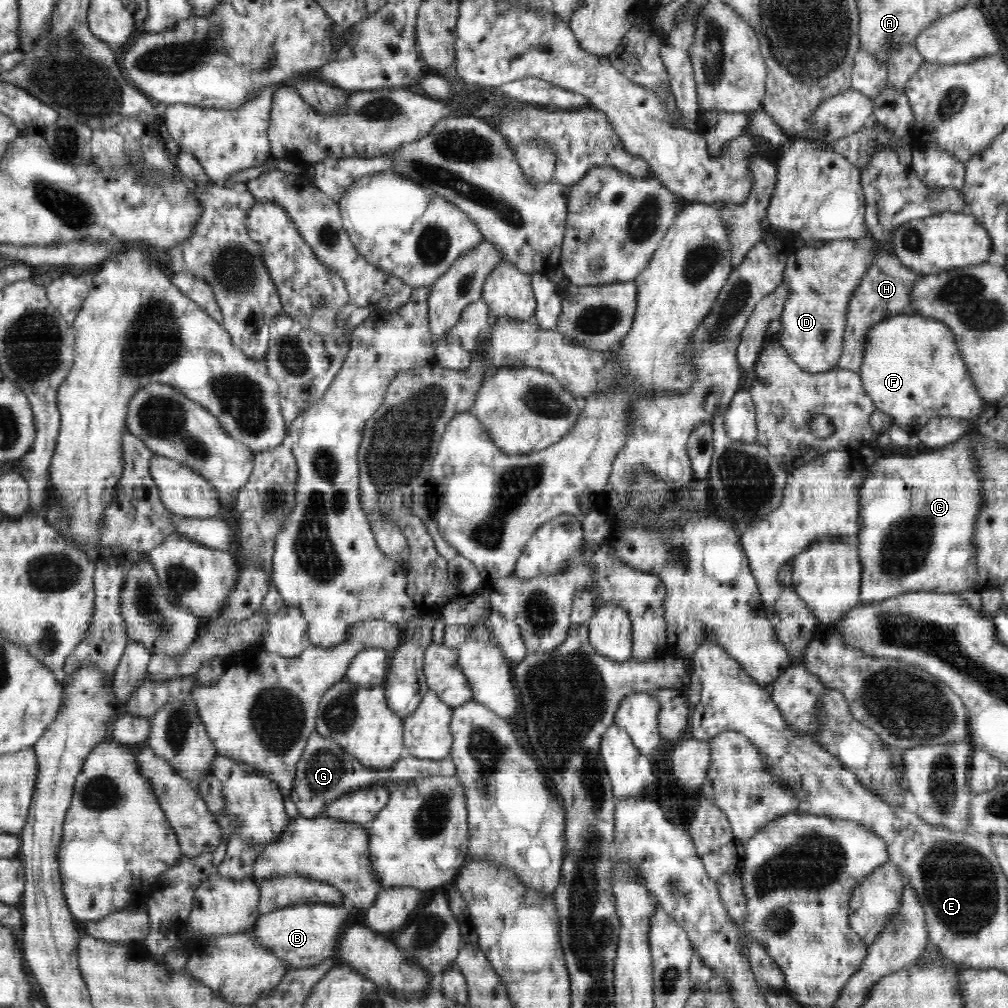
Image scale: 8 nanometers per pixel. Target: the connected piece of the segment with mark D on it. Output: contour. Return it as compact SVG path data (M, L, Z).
M864 236L860 240L822 241L821 246L796 245L789 249L783 280L788 283L790 294L779 317L781 326L777 342L788 351L793 362L796 362L803 372L826 374L838 369L850 297L865 272L872 266L870 258L875 257L878 249L875 239L870 236Z

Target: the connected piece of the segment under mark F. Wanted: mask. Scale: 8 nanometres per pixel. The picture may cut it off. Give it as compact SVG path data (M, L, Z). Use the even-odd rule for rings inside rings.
M903 312L876 322L866 334L864 360L859 376L864 391L875 402L876 408L893 419L893 425L904 428L913 435L918 433L931 419L946 417L966 419L974 423L988 405L980 397L973 384L960 349L956 345L956 335L944 322L926 318L910 312Z

